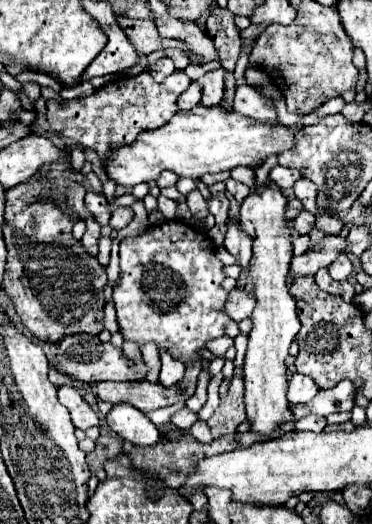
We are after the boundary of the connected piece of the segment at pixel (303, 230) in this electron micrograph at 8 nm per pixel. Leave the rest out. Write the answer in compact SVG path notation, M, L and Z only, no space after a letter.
M302 210L300 212L300 216L294 220L294 228L296 228L296 232L298 234L308 234L310 230L312 230L312 226L314 226L314 216L310 214L310 212L306 212L306 210Z

